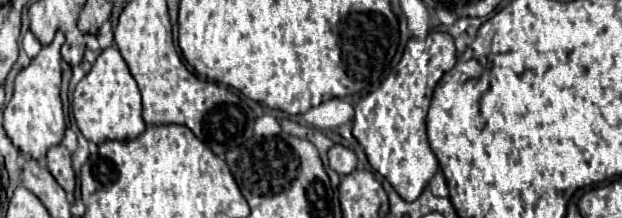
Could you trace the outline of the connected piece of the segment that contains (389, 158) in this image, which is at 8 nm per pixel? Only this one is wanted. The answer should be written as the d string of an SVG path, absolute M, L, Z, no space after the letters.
M430 32L423 41L410 39L400 64L386 76L378 90L356 106L352 134L364 148L372 170L382 174L406 202L414 202L438 170L438 160L426 136L426 114L438 80L456 64L454 38L446 32Z

